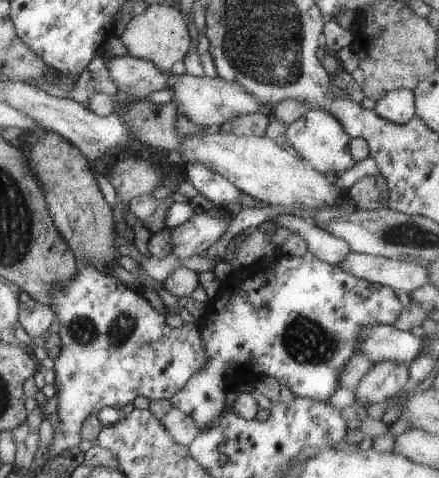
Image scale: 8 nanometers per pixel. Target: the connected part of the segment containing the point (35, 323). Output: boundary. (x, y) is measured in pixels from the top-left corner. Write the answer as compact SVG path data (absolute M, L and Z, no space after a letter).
M30 299L20 303L19 324L29 336L37 338L49 330L49 326L55 322L55 312L49 305L39 304L36 300Z

